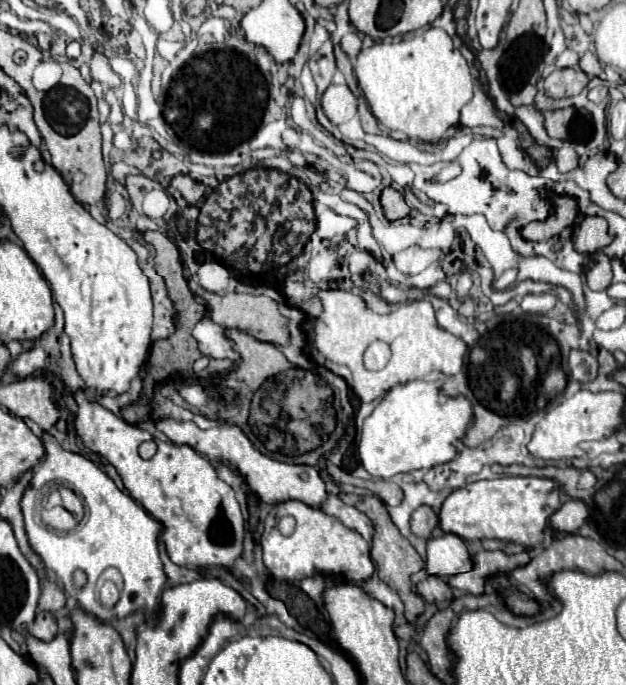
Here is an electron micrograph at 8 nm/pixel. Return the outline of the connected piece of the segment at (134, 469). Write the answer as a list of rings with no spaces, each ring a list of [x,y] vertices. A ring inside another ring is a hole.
[[[76,391],[74,401],[78,405],[78,411],[74,415],[74,427],[76,427],[76,435],[80,439],[80,443],[90,449],[92,453],[102,455],[112,467],[116,467],[118,475],[124,481],[126,491],[130,493],[130,497],[144,507],[156,521],[162,523],[162,543],[164,549],[170,557],[170,561],[174,561],[176,565],[182,567],[212,567],[212,565],[232,565],[236,557],[240,557],[242,553],[242,541],[244,541],[244,517],[240,511],[240,505],[234,497],[234,491],[230,485],[226,485],[216,469],[212,467],[212,463],[208,459],[204,459],[202,455],[198,455],[192,447],[188,445],[174,445],[170,441],[156,441],[158,443],[158,453],[150,459],[144,461],[138,455],[138,447],[144,441],[154,441],[154,435],[150,435],[148,431],[126,423],[124,419],[120,419],[118,415],[114,415],[112,411],[108,411],[106,407],[102,407],[98,401],[90,401],[86,397],[84,391]]]

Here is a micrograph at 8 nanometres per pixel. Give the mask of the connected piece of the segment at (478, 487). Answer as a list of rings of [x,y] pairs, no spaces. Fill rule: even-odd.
[[[500,477],[492,481],[468,483],[454,489],[442,503],[438,517],[444,533],[454,533],[464,541],[500,539],[520,543],[532,549],[542,543],[548,517],[558,509],[558,493],[554,481],[538,477]]]

